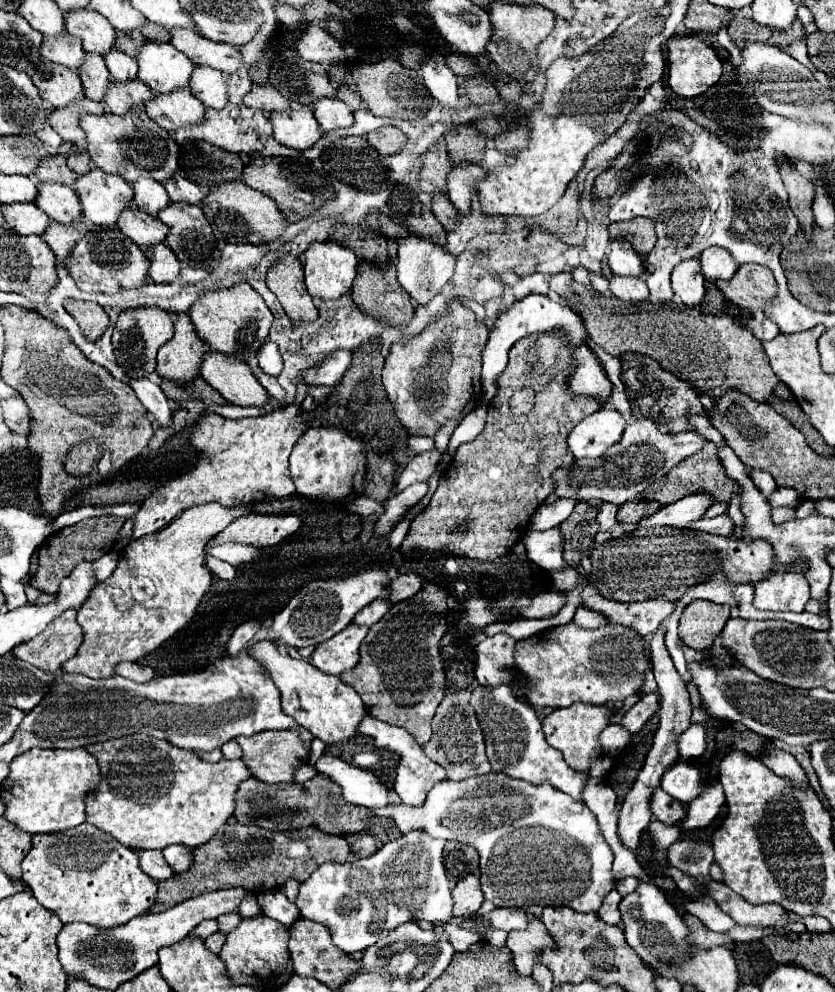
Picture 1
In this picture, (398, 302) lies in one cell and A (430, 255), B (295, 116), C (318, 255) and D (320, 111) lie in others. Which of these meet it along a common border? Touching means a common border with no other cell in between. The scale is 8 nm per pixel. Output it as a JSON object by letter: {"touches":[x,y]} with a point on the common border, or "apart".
{"A":{"touches":[400,285]},"B":"apart","C":{"touches":[355,277]},"D":"apart"}

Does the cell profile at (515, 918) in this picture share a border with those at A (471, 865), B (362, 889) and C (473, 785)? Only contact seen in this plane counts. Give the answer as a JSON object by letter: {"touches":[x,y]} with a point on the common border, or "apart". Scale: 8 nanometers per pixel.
{"A":"apart","B":{"touches":[493,925]},"C":{"touches":[510,907]}}

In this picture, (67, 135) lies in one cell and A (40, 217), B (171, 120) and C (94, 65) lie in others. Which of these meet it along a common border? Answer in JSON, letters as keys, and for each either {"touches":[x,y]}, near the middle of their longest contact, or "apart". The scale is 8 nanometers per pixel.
{"A":"apart","B":"apart","C":{"touches":[93,100]}}

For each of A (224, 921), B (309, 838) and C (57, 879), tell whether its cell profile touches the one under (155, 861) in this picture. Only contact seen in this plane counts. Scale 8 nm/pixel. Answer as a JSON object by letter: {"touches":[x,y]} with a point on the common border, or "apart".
{"A":"apart","B":{"touches":[166,879]},"C":{"touches":[143,870]}}

